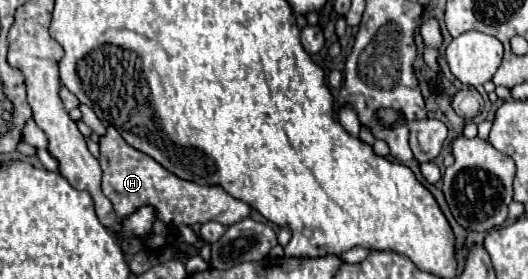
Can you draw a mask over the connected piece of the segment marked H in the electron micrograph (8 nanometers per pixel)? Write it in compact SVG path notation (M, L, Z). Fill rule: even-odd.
M108 127L106 137L100 139L100 165L104 171L102 193L112 201L120 219L128 217L142 205L152 205L158 211L158 219L170 227L178 227L180 223L202 225L208 221L218 221L224 227L230 227L250 217L252 211L248 203L234 199L220 185L198 185L176 177L152 157L130 147L114 127Z

